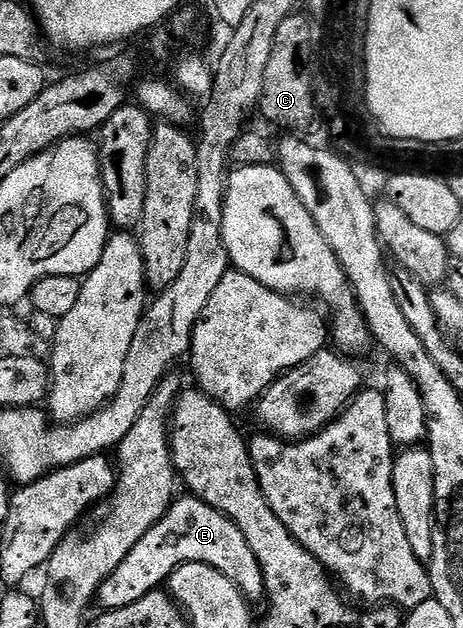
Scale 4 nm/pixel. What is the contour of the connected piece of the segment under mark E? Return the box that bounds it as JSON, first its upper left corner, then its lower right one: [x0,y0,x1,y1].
[98,495,265,611]

